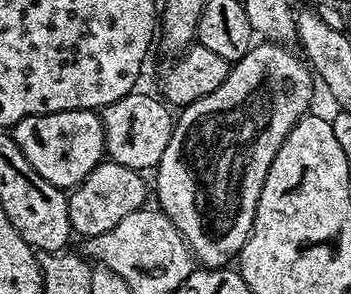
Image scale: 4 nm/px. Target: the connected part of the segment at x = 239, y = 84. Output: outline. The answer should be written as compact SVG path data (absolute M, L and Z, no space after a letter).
M261 41L250 47L249 52L238 63L232 64L228 68L224 82L221 83L215 93L204 95L202 99L195 100L176 116L171 141L167 141L167 149L163 149L163 157L158 161L155 168L155 174L157 174L156 206L164 211L165 216L175 225L175 229L179 229L179 233L185 238L186 245L193 253L194 260L202 268L221 269L228 264L225 263L228 259L236 260L240 256L243 245L249 240L249 234L253 232L259 193L263 181L271 169L271 161L275 161L275 153L279 153L283 141L289 131L297 124L297 120L310 110L309 102L313 99L313 83L315 85L315 75L300 54L292 55L286 46Z

